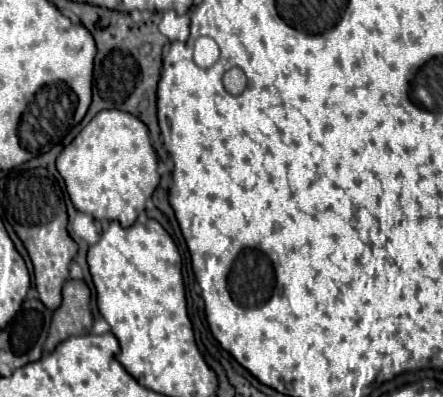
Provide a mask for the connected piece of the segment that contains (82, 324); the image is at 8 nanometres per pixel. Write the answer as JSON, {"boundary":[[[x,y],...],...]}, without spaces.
{"boundary":[[[68,280],[62,290],[62,304],[54,312],[44,352],[50,354],[54,348],[70,336],[84,336],[92,330],[90,312],[90,290],[82,280]]]}

